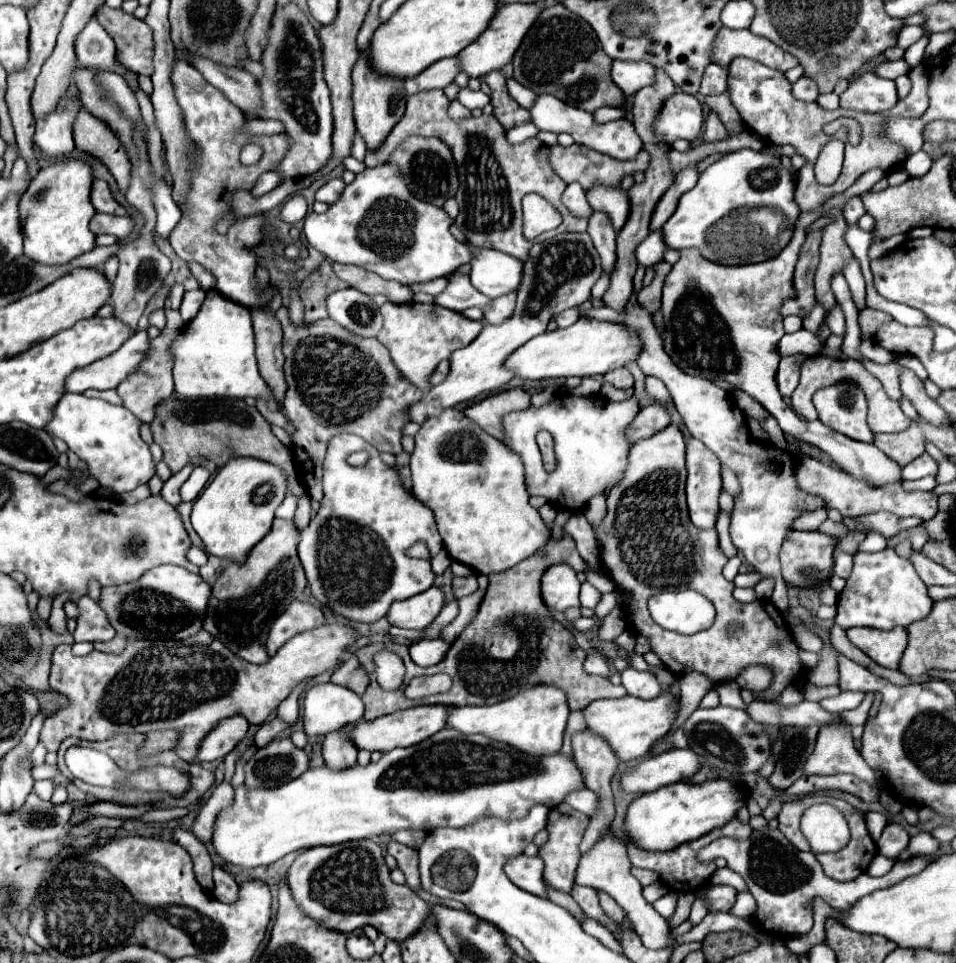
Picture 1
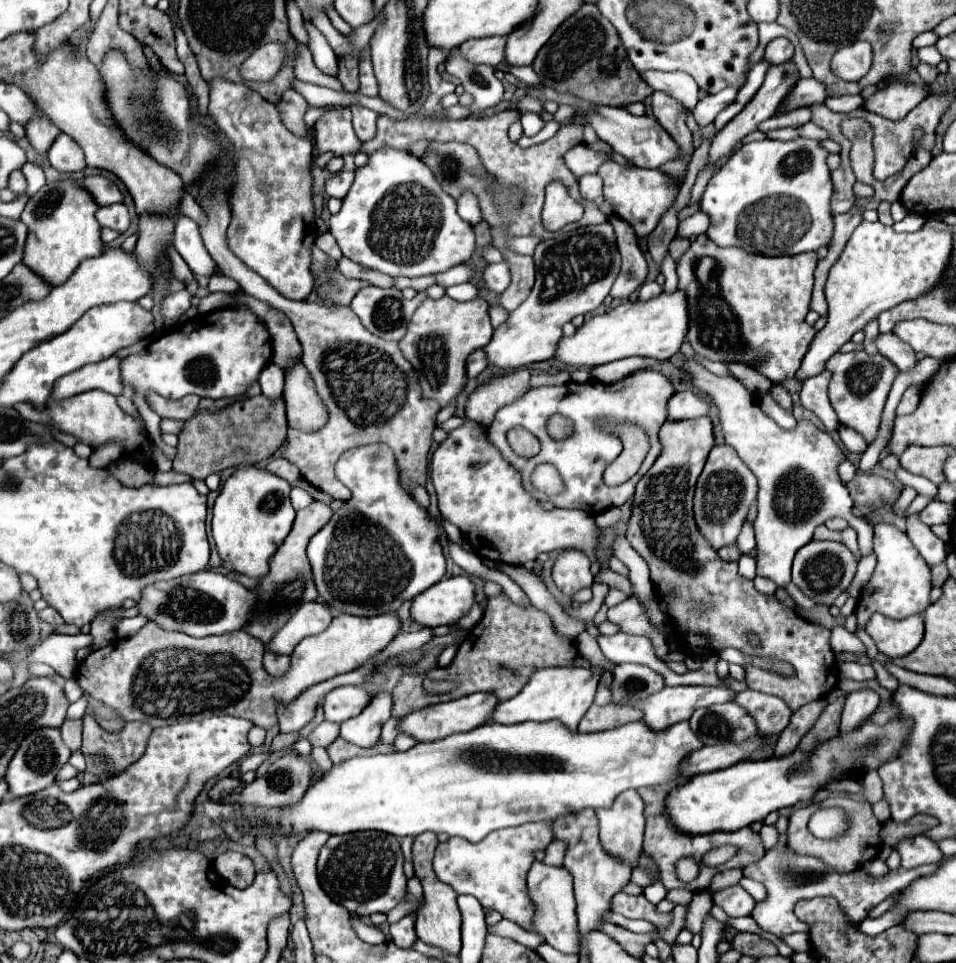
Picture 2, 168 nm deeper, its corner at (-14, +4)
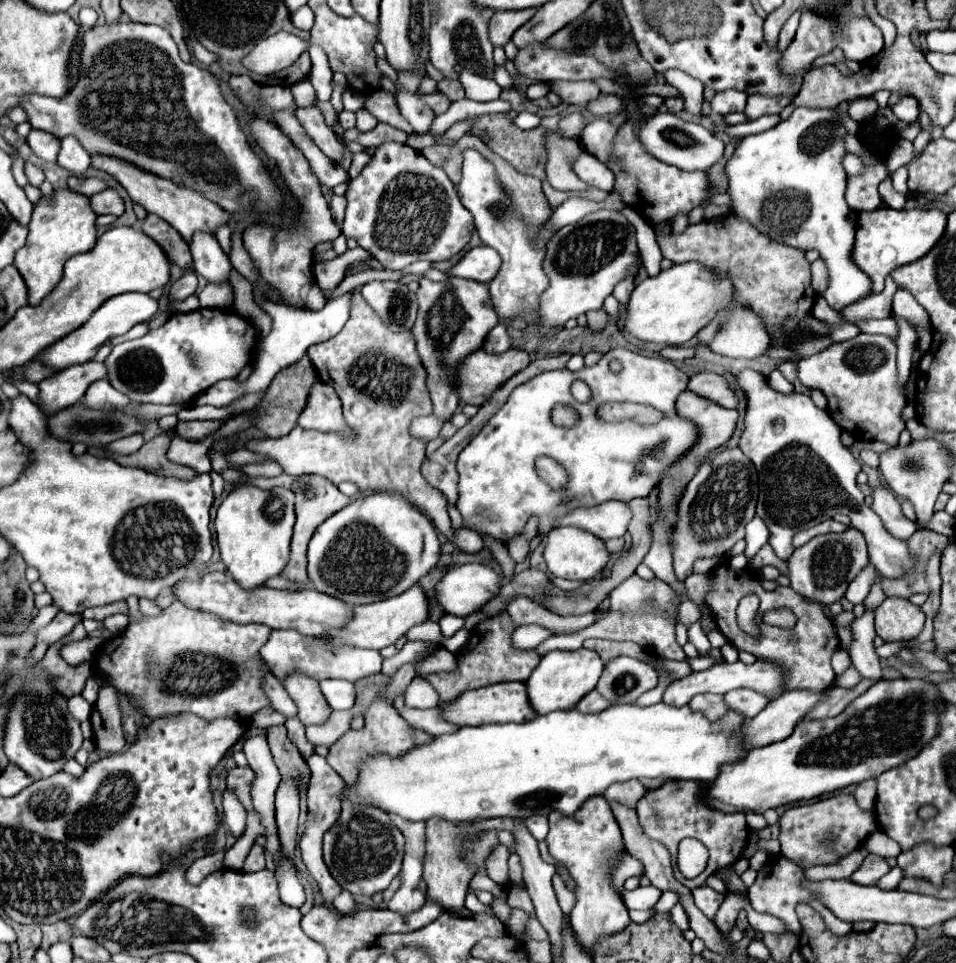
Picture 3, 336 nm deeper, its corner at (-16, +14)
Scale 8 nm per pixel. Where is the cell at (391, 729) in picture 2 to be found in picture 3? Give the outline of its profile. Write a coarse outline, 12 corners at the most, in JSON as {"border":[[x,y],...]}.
{"border":[[414,677],[406,689],[406,705],[438,707],[440,697],[424,677]]}

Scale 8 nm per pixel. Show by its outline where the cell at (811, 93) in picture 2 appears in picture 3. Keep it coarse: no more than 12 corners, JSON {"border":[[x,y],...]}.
{"border":[[750,95],[744,115],[758,119],[780,113],[792,95]]}

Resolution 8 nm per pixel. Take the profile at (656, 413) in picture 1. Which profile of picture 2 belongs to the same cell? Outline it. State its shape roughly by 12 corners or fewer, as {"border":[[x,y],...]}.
{"border":[[692,391],[668,403],[668,421],[706,415],[708,403]]}

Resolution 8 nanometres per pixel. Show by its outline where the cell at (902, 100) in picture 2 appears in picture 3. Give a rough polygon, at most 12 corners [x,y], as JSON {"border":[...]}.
{"border":[[903,96],[892,107],[906,123],[916,121],[920,109],[912,96]]}

